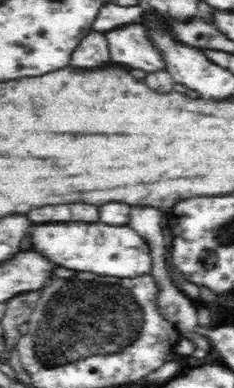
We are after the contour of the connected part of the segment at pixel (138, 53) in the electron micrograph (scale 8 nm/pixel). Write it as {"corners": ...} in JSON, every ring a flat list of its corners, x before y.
{"corners":[[124,24,106,32,110,60,130,68,154,72,165,68,158,49,146,38,147,30,140,24]]}

